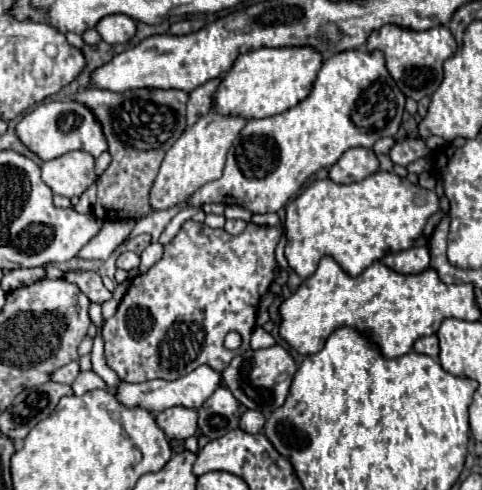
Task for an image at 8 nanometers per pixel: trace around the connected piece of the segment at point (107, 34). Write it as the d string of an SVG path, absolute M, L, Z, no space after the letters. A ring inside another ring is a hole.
M112 14L96 24L102 40L108 44L124 44L136 34L136 22L124 14Z

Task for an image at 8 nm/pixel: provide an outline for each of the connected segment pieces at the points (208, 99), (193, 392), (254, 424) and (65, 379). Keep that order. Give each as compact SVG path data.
M218 78L210 80L210 82L206 82L200 88L190 92L190 98L188 98L188 104L186 104L186 126L192 126L200 116L210 112L214 90L216 90L218 82L220 82Z
M198 366L194 372L166 382L166 380L148 380L142 384L130 384L130 382L120 382L116 398L124 404L124 406L142 406L154 414L172 408L172 406L188 406L188 408L200 408L202 402L206 402L206 398L210 398L210 394L214 394L214 390L220 386L222 376L220 372L212 370L210 366Z
M246 410L240 418L240 428L248 434L258 434L264 430L264 424L266 424L266 418L256 412L256 410Z
M70 362L70 364L62 366L62 368L58 368L58 370L52 374L52 380L54 380L54 382L60 382L60 384L72 384L78 374L80 374L78 362Z

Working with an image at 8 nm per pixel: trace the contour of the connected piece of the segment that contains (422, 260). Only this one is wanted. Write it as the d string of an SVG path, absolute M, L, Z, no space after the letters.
M416 246L402 252L388 252L382 262L400 274L418 274L430 266L430 252L426 246Z

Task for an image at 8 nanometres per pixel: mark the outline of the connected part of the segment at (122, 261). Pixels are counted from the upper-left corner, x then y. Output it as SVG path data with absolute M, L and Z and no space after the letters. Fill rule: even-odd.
M122 252L118 256L118 260L116 260L116 268L128 270L128 272L134 270L134 268L138 268L138 264L140 264L140 256L136 252Z

